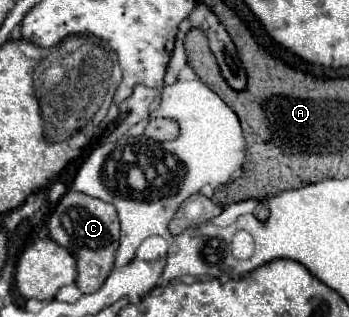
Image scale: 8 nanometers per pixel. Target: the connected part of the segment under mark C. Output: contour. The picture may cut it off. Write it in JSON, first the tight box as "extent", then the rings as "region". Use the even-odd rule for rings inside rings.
{"extent":[49,190,119,292],"region":[[[69,190],[57,204],[55,212],[49,218],[49,234],[55,242],[59,242],[63,248],[67,248],[77,258],[77,286],[85,292],[97,292],[103,282],[107,280],[115,252],[119,246],[119,220],[117,210],[103,200],[97,200],[93,196],[87,196],[83,192]]]}

